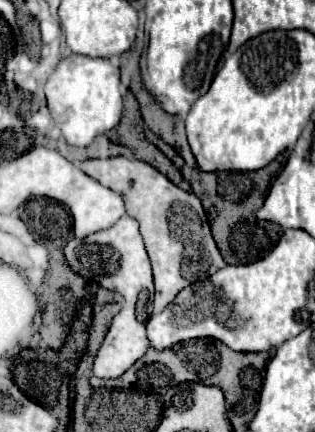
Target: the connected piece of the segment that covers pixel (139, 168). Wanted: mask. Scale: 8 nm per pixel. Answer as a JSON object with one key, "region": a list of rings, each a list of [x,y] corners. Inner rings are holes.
{"region":[[[117,156],[105,160],[85,160],[79,166],[87,176],[121,194],[127,216],[139,222],[139,230],[153,268],[153,312],[161,312],[167,304],[171,304],[179,290],[191,286],[197,280],[209,278],[225,266],[225,260],[215,246],[207,216],[197,196],[181,190],[159,170],[141,160],[127,160],[123,156]]]}

